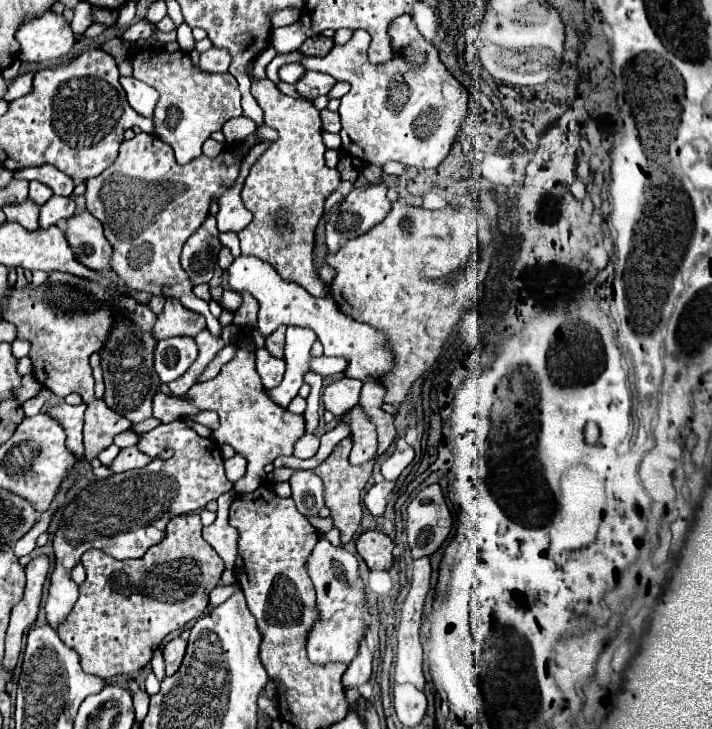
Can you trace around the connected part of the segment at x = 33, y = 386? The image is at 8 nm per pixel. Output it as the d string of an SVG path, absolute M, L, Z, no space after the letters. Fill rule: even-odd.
M26 374L24 378L22 378L22 386L20 386L20 390L16 390L16 398L18 398L18 402L26 402L28 398L32 398L36 392L38 392L38 388L40 388L40 384L38 384L38 380L32 376L32 374Z

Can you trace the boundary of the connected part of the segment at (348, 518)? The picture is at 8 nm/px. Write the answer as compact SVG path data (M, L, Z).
M344 438L336 448L334 452L316 468L316 474L322 478L324 482L324 504L326 508L330 508L330 518L332 518L332 524L334 528L340 530L340 540L342 544L350 542L350 538L354 536L358 524L360 524L360 518L362 518L362 506L360 506L360 494L372 474L372 466L374 466L374 460L368 460L360 466L352 466L348 462L348 456L350 456L350 450L352 450L352 438Z

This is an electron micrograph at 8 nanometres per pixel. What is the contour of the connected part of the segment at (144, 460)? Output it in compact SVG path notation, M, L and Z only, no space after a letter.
M130 446L130 448L124 448L118 452L118 456L114 458L112 464L108 464L108 468L112 472L124 472L124 470L132 470L132 468L140 468L140 466L146 466L150 462L150 458L142 452L136 450L136 446Z

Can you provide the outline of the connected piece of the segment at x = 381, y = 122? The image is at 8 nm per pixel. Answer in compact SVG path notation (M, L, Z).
M402 14L394 18L388 26L390 42L394 46L394 60L388 60L386 64L370 64L366 58L366 48L370 44L370 38L366 32L356 30L352 38L344 46L334 46L326 56L314 58L314 56L302 56L300 64L306 70L326 72L334 76L334 80L348 82L350 92L340 98L340 118L342 118L342 148L350 152L350 156L370 162L376 166L382 166L384 162L396 160L406 166L416 168L436 168L450 152L456 134L460 132L460 124L464 122L468 114L468 92L466 88L444 68L444 64L438 58L438 50L424 40L424 36L416 30L410 14Z

